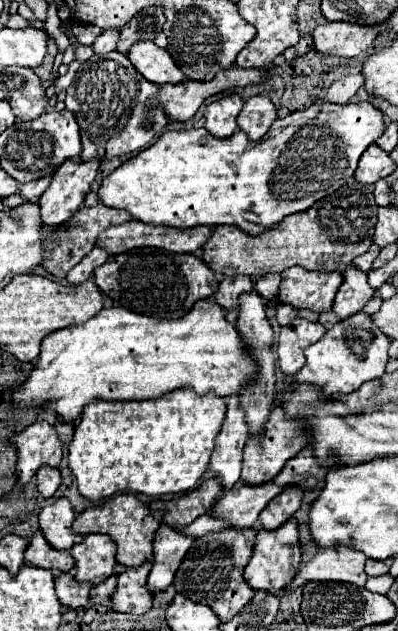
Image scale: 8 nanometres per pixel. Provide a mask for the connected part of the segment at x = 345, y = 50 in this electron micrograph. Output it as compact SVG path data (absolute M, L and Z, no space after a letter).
M345 21L323 23L313 31L313 49L321 55L337 55L337 57L357 57L367 51L375 37L379 35L377 27L363 27Z

